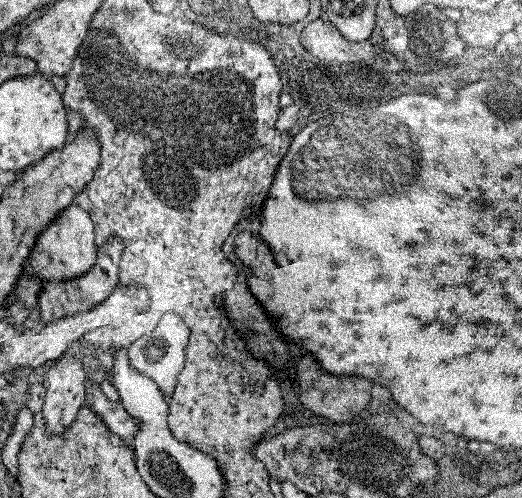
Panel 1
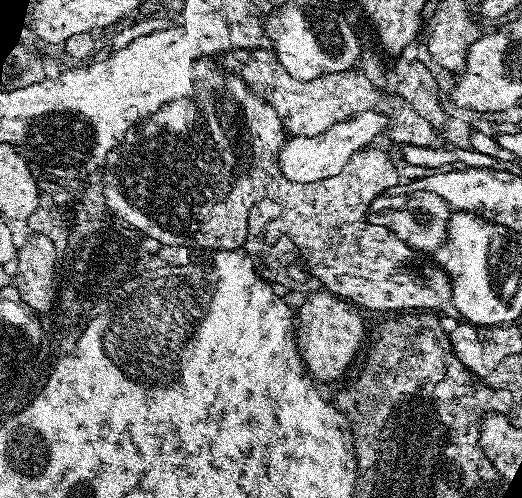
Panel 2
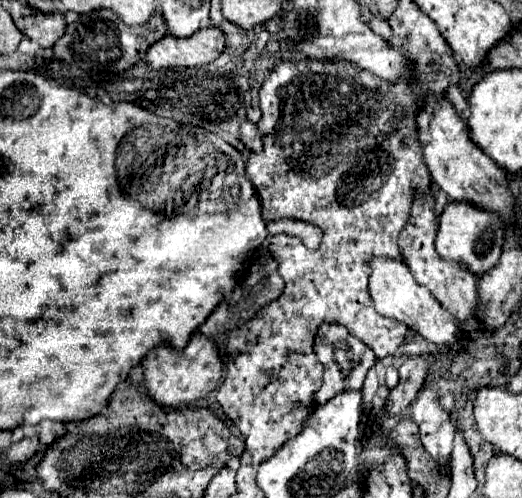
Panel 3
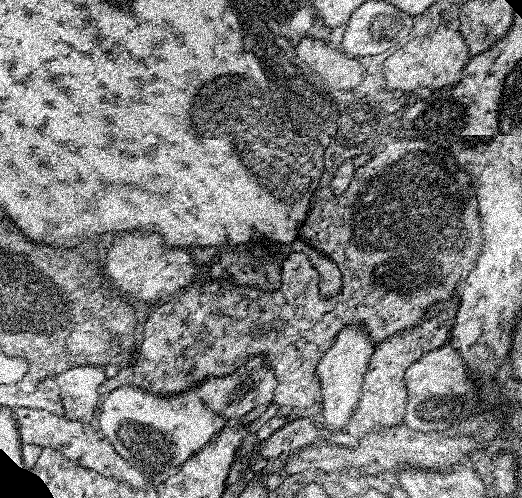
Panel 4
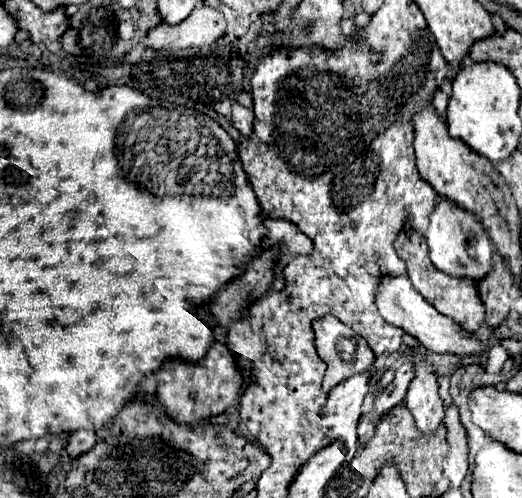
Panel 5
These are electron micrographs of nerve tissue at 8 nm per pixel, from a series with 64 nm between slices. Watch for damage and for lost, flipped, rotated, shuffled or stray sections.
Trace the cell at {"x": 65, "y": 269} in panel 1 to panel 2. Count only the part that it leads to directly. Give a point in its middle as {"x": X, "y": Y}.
{"x": 311, "y": 36}

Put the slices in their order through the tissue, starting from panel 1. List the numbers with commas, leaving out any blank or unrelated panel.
1, 5, 3, 4, 2

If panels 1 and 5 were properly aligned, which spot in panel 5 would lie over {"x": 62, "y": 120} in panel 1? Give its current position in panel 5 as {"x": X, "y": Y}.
{"x": 451, "y": 112}

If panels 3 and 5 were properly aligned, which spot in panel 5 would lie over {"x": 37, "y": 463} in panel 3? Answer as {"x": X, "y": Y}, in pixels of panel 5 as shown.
{"x": 58, "y": 474}

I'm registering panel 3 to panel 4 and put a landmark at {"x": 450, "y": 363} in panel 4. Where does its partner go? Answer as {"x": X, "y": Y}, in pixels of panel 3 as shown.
{"x": 458, "y": 205}

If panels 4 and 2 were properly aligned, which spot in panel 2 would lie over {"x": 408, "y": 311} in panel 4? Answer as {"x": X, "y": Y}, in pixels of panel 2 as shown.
{"x": 265, "y": 112}

